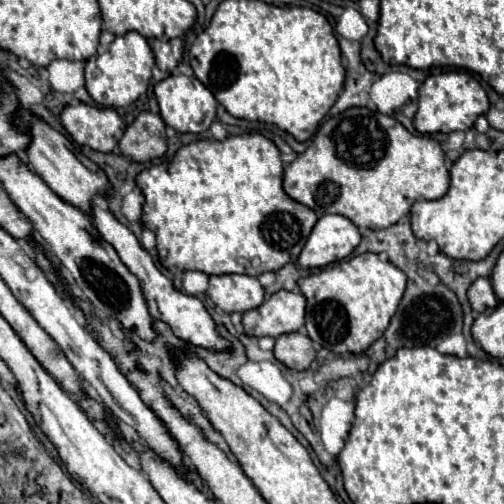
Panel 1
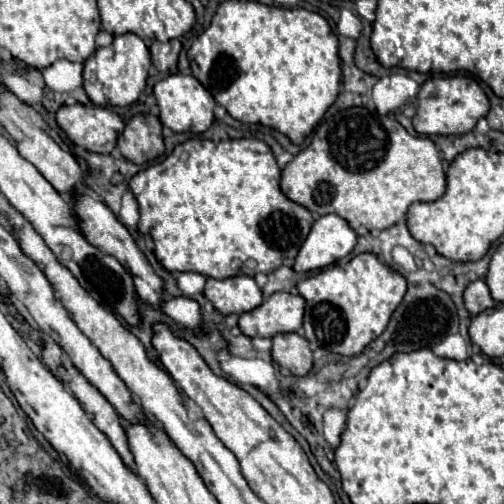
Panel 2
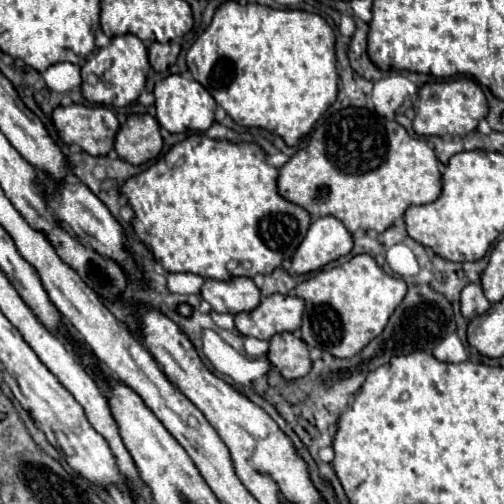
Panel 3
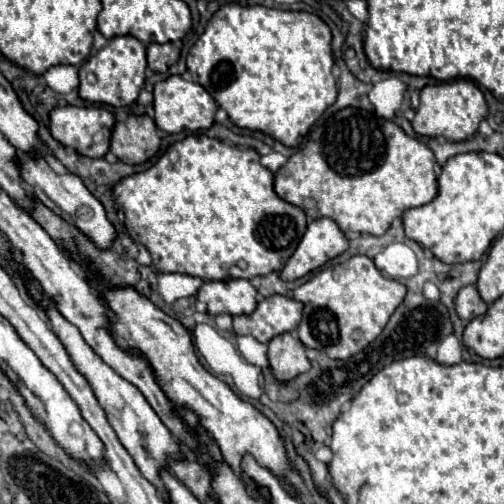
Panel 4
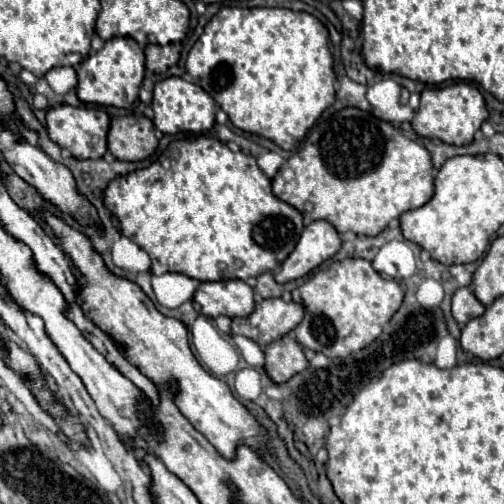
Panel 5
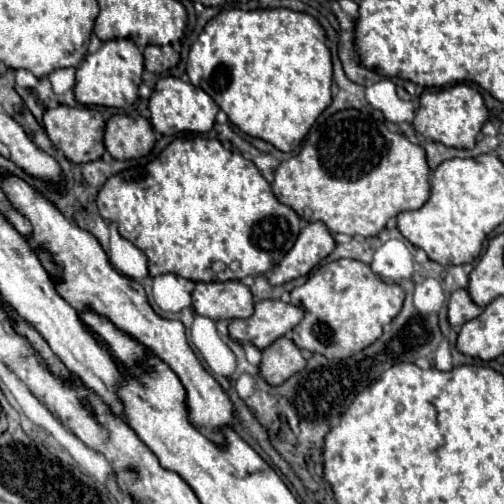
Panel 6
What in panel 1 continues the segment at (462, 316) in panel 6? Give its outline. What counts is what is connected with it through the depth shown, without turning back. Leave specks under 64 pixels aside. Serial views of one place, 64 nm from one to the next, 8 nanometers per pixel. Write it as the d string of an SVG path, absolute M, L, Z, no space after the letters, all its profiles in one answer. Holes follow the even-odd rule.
M478 278L472 282L472 286L468 288L468 302L474 312L484 312L498 306L496 294L492 292L492 284L488 278Z

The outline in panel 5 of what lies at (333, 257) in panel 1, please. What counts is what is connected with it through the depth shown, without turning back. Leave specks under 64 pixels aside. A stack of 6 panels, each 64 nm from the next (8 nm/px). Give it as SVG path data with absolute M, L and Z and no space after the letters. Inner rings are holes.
M316 220L308 224L292 250L292 254L280 264L278 272L274 274L274 280L278 284L296 280L312 272L316 266L320 266L326 258L336 254L340 248L340 236L328 224L326 220Z

